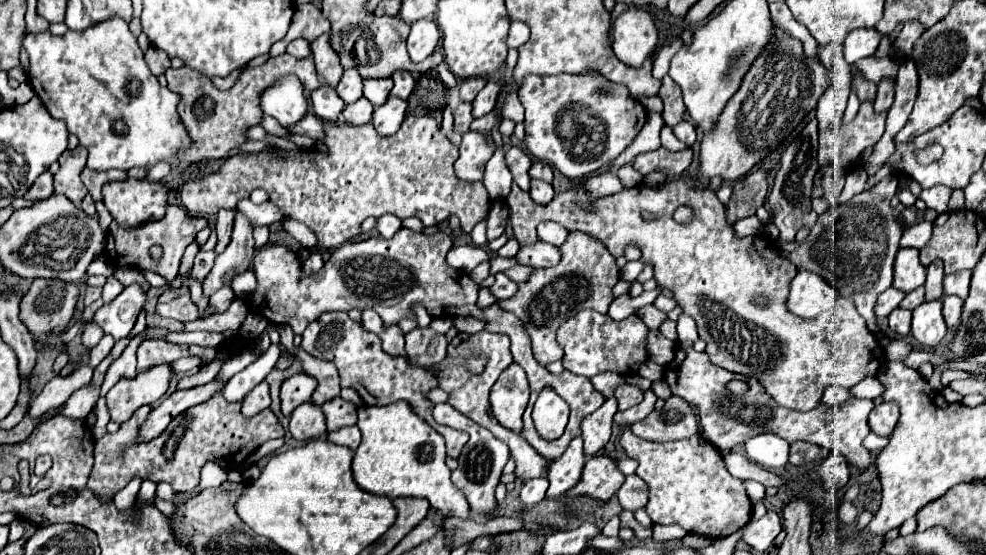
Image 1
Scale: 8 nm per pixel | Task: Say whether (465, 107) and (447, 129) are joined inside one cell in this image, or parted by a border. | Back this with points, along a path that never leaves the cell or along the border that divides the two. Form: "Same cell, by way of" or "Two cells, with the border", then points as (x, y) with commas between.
Two cells, with the border (454, 110), (454, 130), (456, 133)

